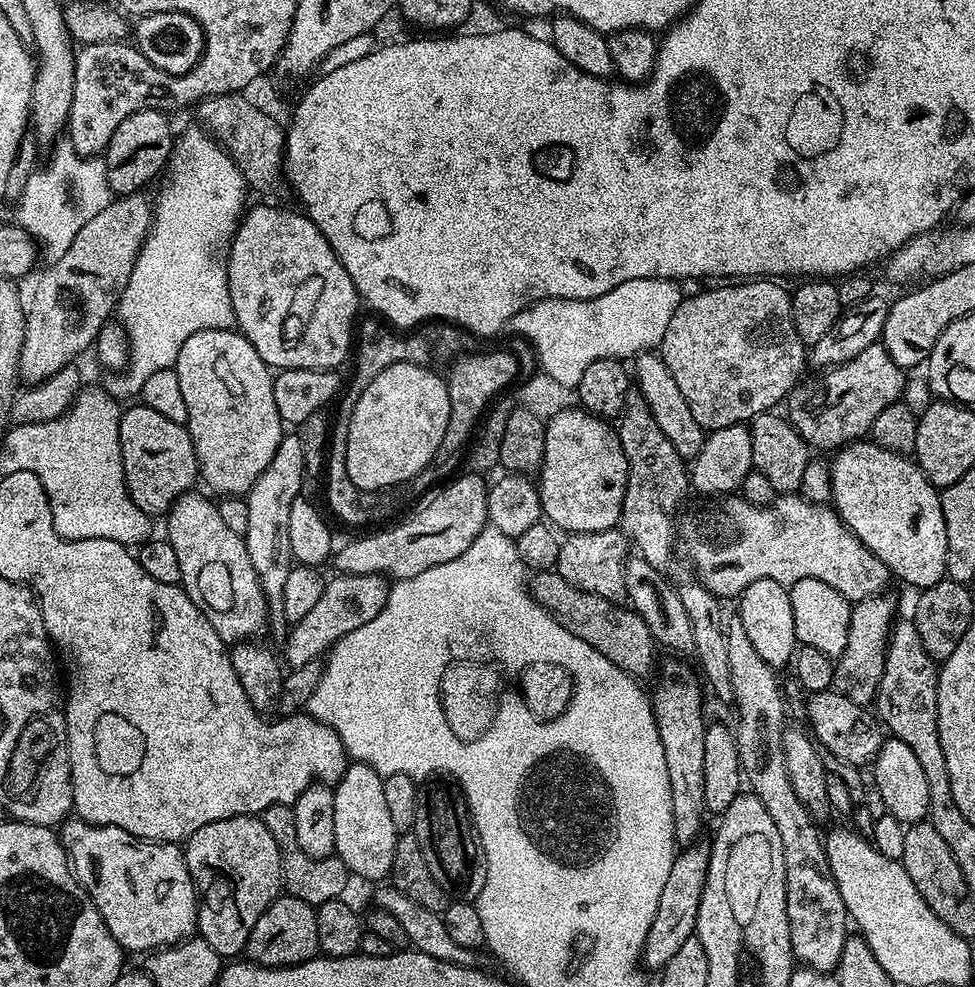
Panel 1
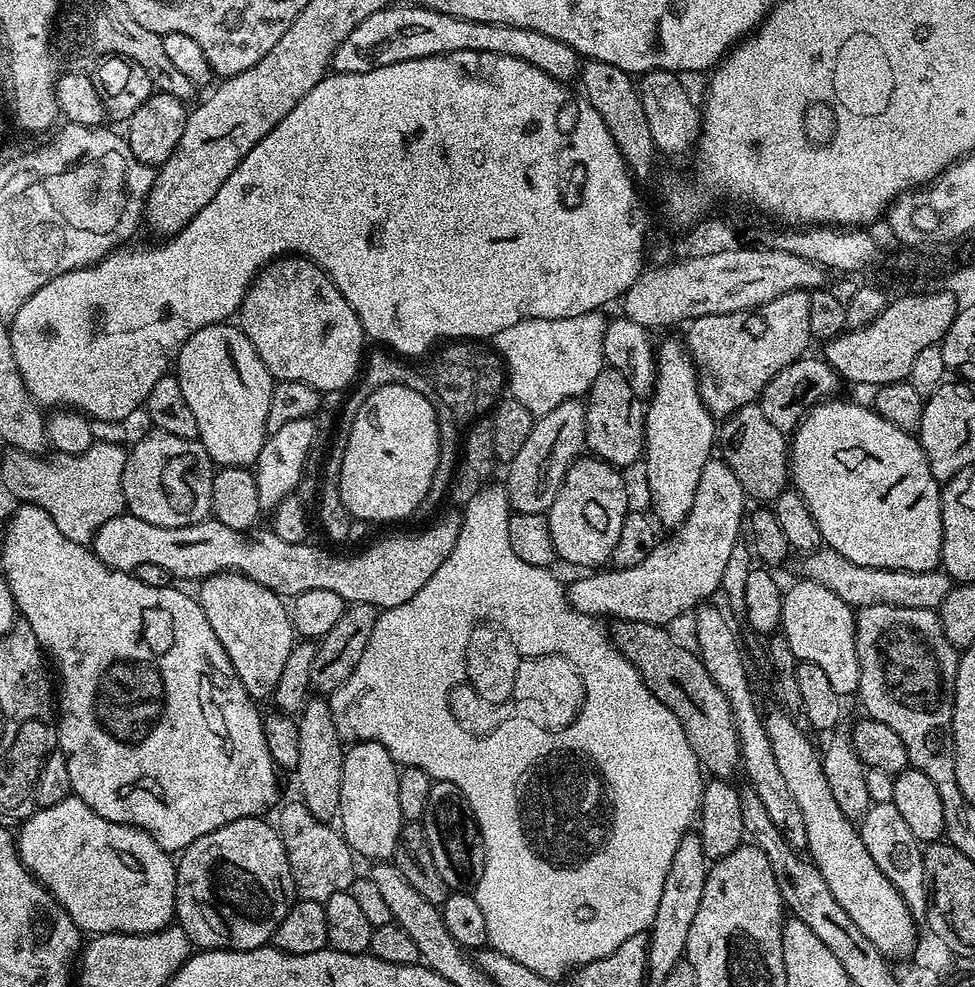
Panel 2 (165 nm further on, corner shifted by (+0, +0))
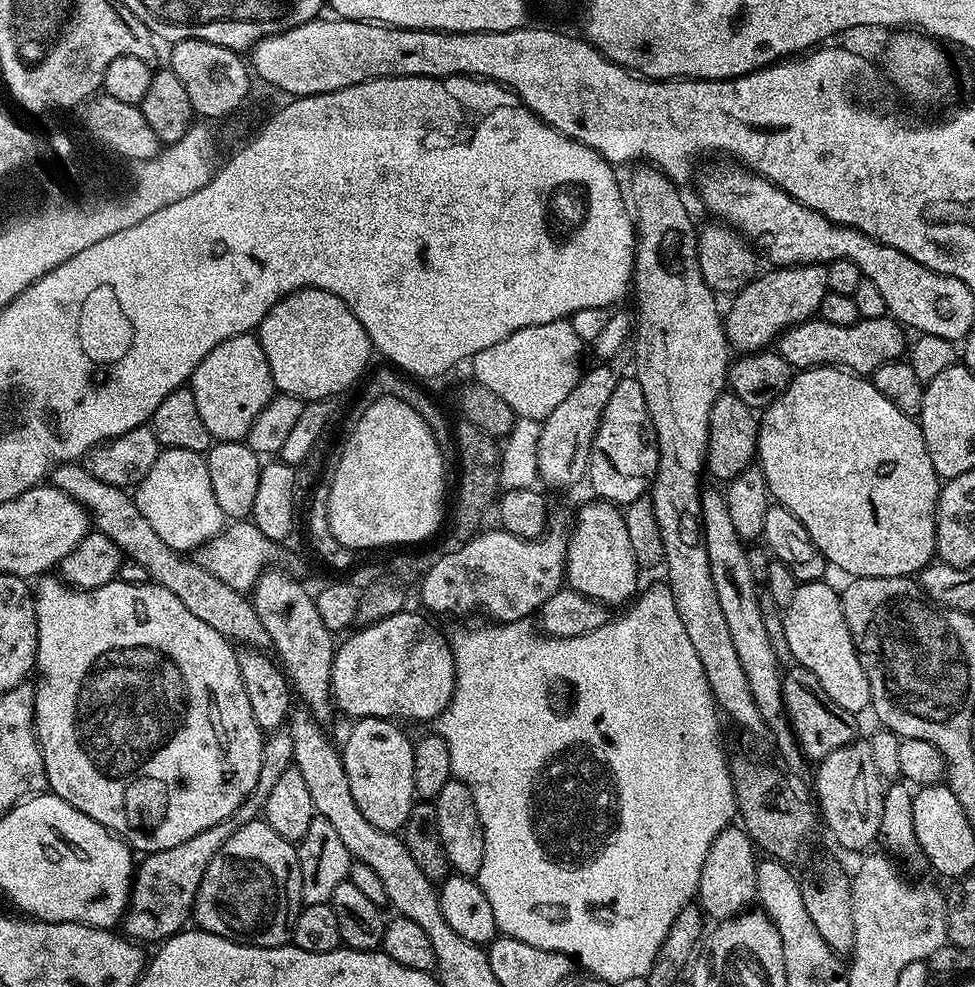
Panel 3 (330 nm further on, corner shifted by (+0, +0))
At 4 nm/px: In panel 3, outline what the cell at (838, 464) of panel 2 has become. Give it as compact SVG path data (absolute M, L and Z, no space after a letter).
M825 366L822 368L806 368L793 375L788 387L776 397L775 402L763 409L758 420L760 433L756 439L758 467L764 472L768 484L769 497L782 505L806 530L810 530L810 538L814 538L814 546L824 555L833 569L841 568L849 577L858 576L911 576L915 577L936 556L936 499L940 497L941 481L934 470L934 462L930 462L930 454L926 450L924 435L919 423L913 417L902 414L882 390L878 390L871 379L843 368Z

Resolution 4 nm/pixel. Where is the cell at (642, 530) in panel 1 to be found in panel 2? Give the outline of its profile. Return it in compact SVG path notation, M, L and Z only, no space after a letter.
M704 602L695 609L696 644L695 651L706 666L706 674L714 678L718 690L726 694L728 705L732 711L732 721L740 739L740 764L742 772L748 775L747 783L762 798L762 806L766 806L768 815L774 826L797 850L807 849L806 822L802 819L802 810L798 802L794 802L794 793L786 787L786 781L778 770L778 762L774 762L774 750L770 746L770 738L766 734L764 716L756 709L756 700L752 697L752 684L748 681L748 668L744 665L744 656L740 653L740 644L736 641L736 632L728 625L728 620L712 605Z

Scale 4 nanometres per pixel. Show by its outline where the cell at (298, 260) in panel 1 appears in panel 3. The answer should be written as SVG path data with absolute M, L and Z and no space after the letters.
M300 288L289 296L283 296L266 314L266 318L262 318L258 339L268 359L275 391L285 396L296 396L305 402L331 401L331 396L346 391L360 375L363 377L369 371L368 359L374 356L370 338L362 322L354 318L350 306L346 306L342 298L317 288Z

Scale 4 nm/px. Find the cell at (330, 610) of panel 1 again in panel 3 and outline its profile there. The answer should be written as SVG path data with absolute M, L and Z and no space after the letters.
M277 730L265 739L262 746L262 766L258 766L256 775L258 782L250 789L248 797L238 806L238 810L228 820L210 826L210 830L202 830L202 834L194 834L194 838L182 842L179 846L170 846L170 850L149 852L144 860L135 865L132 877L132 894L128 898L128 909L124 911L122 921L123 935L130 940L155 945L170 936L176 935L185 927L184 924L193 919L192 907L198 894L198 886L202 884L202 874L206 874L206 866L210 866L210 858L222 850L222 842L234 834L246 822L257 819L264 811L266 798L270 798L270 790L274 790L278 778L293 767L294 738L291 731Z

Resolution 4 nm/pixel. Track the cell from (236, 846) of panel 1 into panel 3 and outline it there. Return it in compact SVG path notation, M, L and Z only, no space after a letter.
M257 818L234 830L234 834L230 834L230 838L222 842L222 850L218 850L214 858L210 858L210 866L206 866L206 874L202 874L202 884L198 886L198 894L192 907L194 924L197 929L218 934L227 940L236 941L237 944L283 948L291 941L302 907L301 890L302 874L297 845L282 838L282 834L271 828L267 820Z

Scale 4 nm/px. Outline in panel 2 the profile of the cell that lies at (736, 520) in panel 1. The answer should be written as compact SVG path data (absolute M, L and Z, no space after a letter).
M824 546L807 557L807 579L816 580L826 590L834 590L842 602L851 604L853 609L859 610L871 604L885 604L899 608L921 608L922 610L939 609L946 594L954 586L954 582L942 570L935 572L903 572L889 568L867 568L858 566L833 548Z

